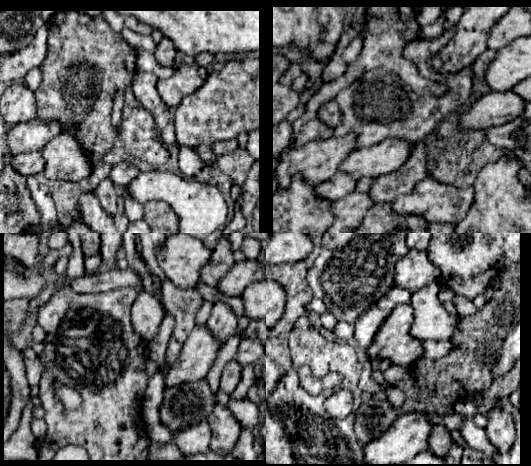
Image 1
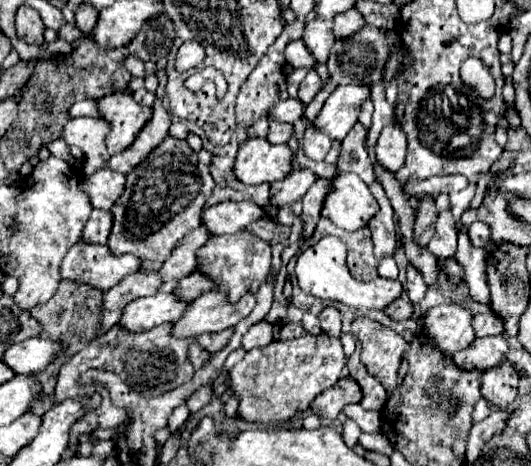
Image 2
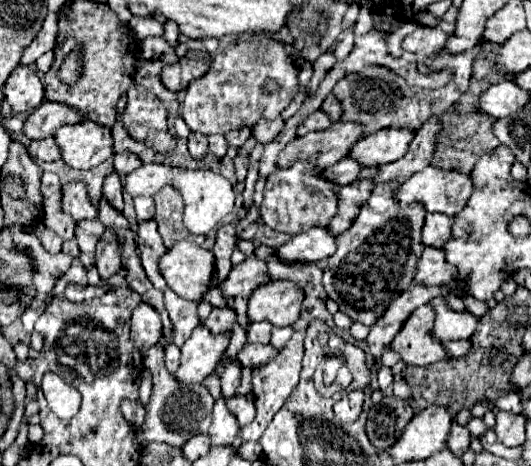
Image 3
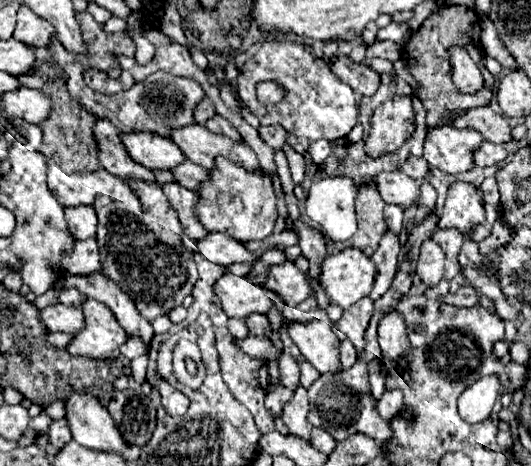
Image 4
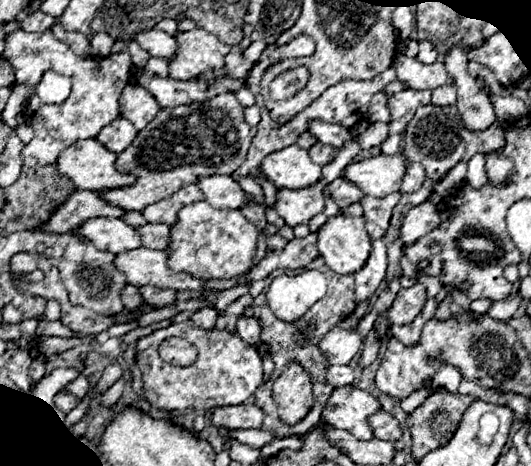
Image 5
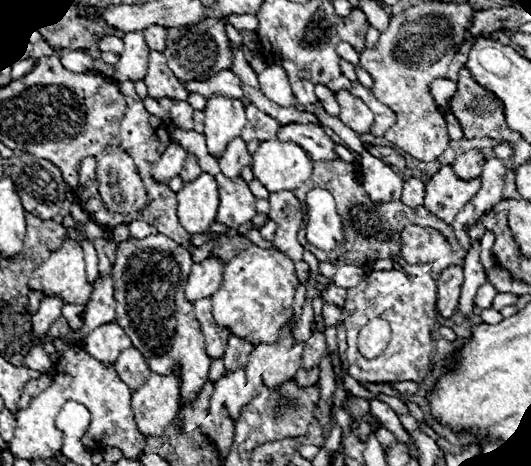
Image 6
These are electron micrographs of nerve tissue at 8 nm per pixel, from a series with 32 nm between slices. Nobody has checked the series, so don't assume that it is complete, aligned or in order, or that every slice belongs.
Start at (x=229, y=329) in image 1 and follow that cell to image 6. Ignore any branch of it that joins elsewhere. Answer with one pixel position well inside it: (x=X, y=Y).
(x=234, y=157)

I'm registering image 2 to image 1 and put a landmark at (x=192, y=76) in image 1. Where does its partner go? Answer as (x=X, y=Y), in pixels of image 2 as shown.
(x=325, y=403)

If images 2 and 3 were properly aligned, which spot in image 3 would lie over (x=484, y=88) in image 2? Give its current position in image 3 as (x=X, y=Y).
(x=54, y=388)

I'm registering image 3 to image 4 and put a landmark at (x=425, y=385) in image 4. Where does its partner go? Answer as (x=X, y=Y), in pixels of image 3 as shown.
(x=114, y=379)

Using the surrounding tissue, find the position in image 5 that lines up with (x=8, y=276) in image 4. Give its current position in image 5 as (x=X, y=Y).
(x=93, y=49)

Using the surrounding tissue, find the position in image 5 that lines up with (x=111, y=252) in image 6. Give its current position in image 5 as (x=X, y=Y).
(x=224, y=92)

